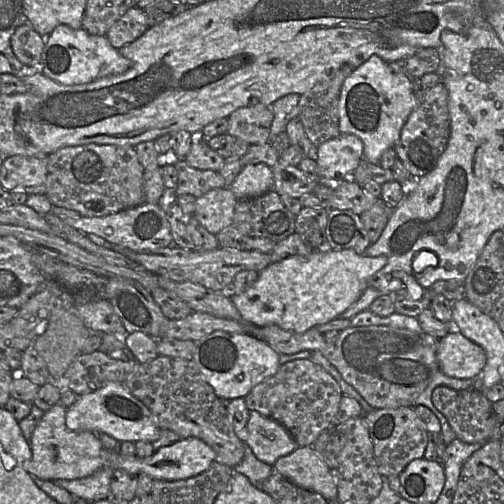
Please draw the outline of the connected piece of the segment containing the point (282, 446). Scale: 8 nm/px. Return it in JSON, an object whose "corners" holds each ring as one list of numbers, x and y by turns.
{"corners":[[250,411,243,441,251,448,260,461,271,466,273,466,280,457,290,454,299,447,293,436,282,424,261,415,257,411]]}

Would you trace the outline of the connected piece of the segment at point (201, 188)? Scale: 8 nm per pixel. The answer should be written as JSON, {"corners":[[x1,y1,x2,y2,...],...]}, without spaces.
{"corners":[[178,160,174,166,178,174,174,189,177,196,191,194,199,198,212,189,226,188,223,177,217,171,193,168,185,160]]}

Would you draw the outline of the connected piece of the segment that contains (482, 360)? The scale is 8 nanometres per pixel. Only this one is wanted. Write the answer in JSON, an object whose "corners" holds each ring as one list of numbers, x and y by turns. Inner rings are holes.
{"corners":[[452,328,438,340,439,369,446,375,459,379,478,379,487,362,486,352,475,342]]}

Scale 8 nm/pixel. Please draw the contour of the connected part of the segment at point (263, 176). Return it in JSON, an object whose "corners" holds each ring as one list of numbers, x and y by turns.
{"corners":[[264,163,246,165,232,183,230,189,238,200,255,198,273,190,272,168]]}

